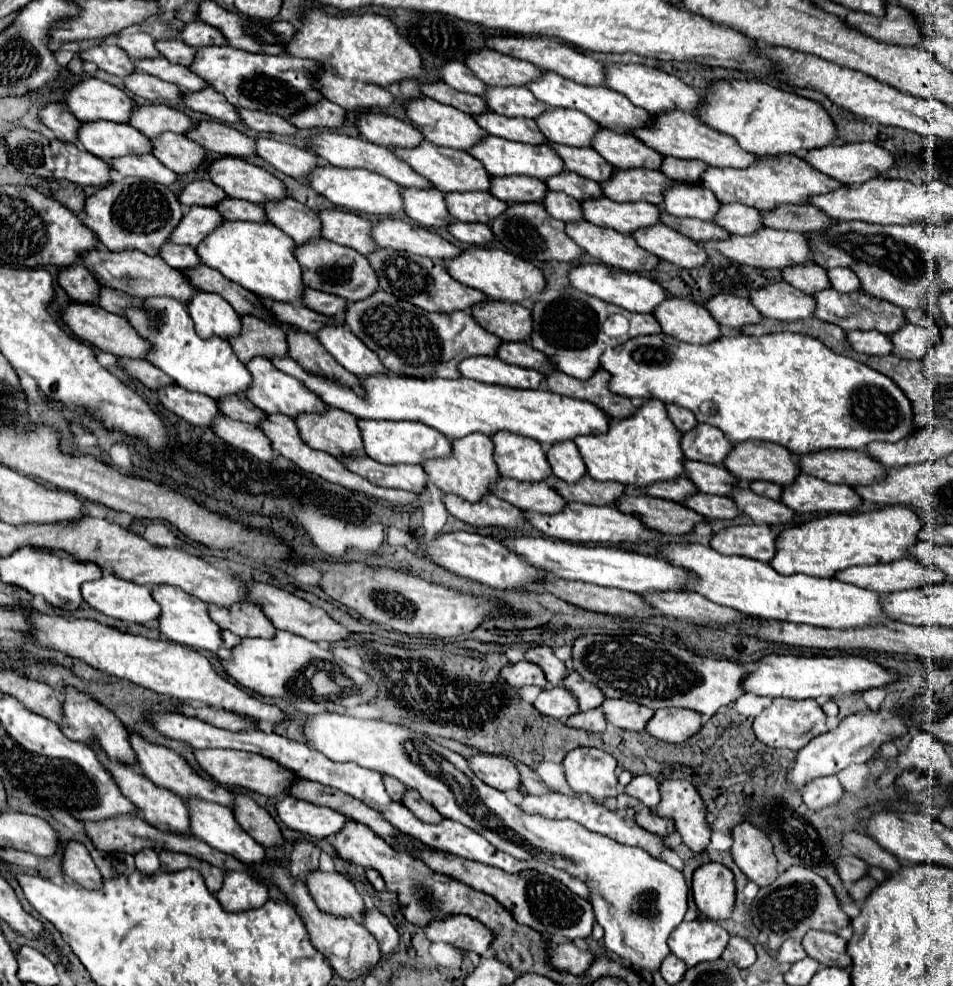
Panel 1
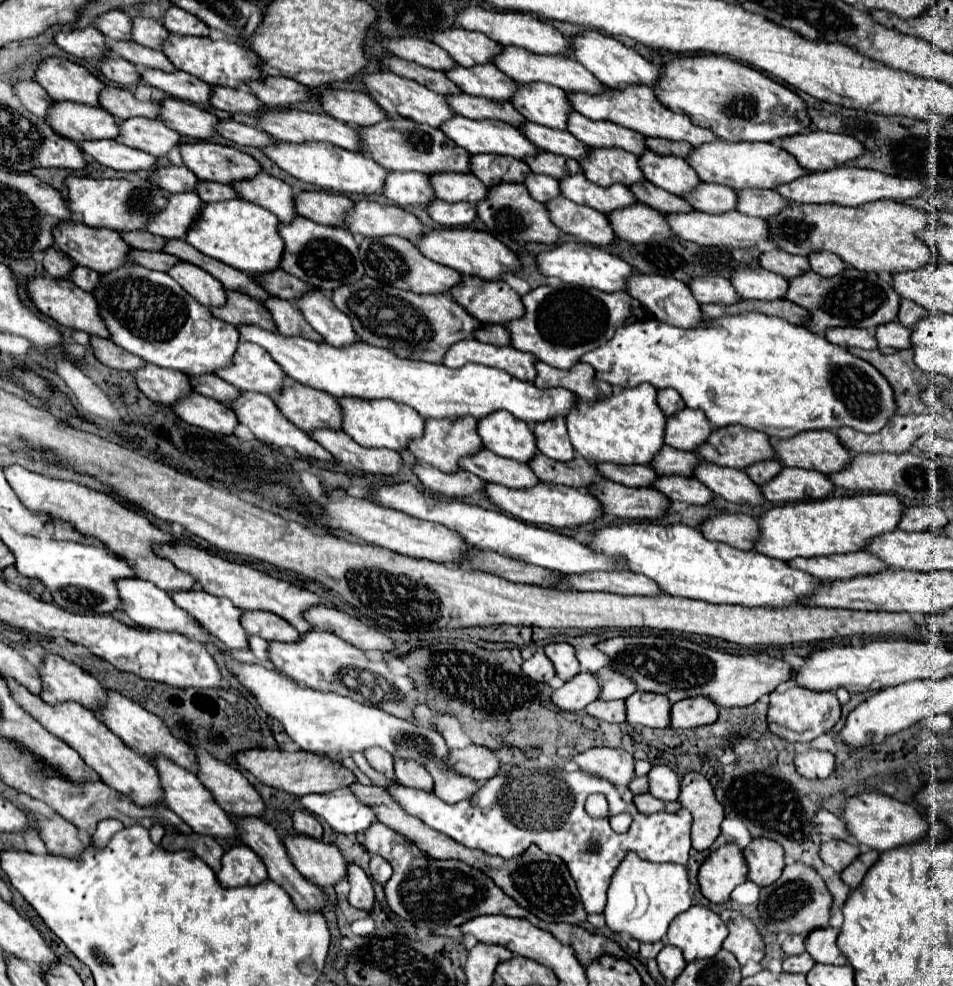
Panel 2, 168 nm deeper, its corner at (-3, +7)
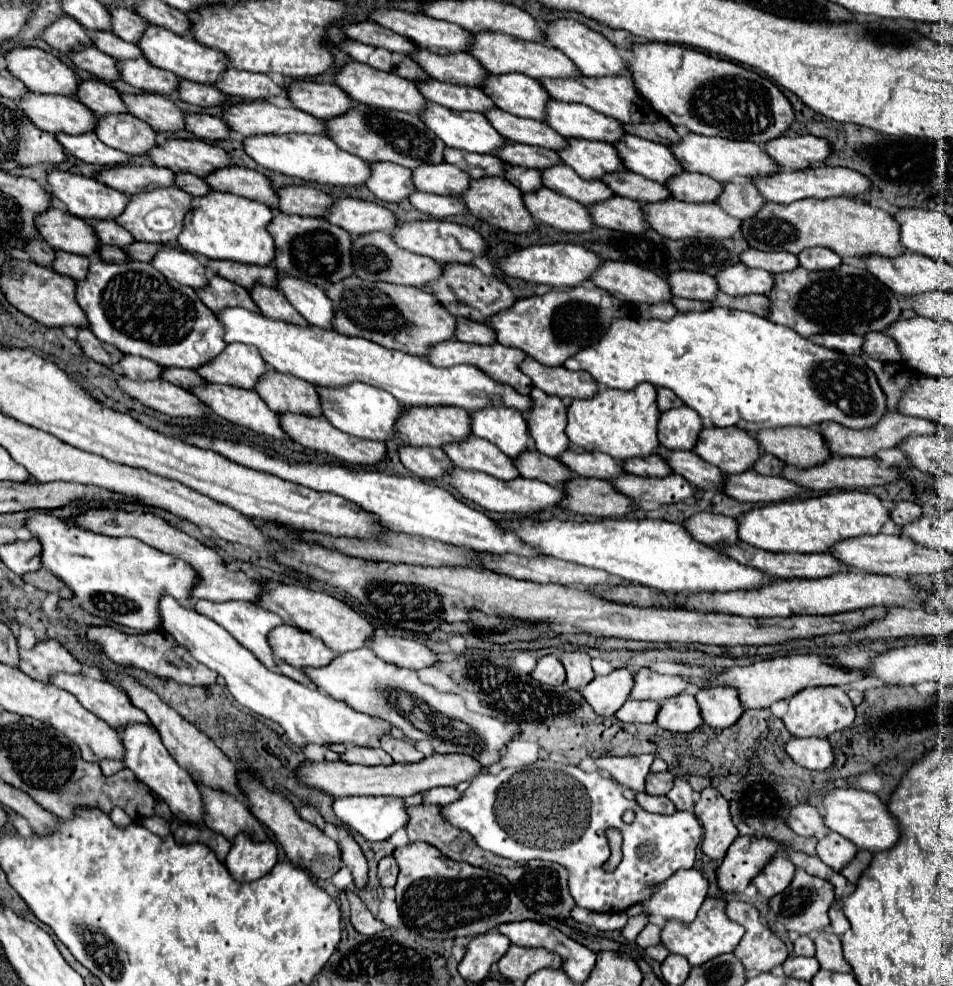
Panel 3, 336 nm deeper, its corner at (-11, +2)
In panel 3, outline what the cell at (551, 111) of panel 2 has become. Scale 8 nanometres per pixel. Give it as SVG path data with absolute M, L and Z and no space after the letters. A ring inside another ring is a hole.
M509 72L509 74L489 74L483 80L481 90L493 100L493 104L513 116L521 118L533 118L533 120L545 120L545 104L549 100L543 86L539 86L539 80L531 80L529 76Z

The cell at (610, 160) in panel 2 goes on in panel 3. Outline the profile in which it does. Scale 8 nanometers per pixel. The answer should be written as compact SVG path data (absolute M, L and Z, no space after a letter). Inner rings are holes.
M567 138L567 146L557 150L563 164L571 166L581 178L601 180L607 172L625 170L615 148L607 142Z

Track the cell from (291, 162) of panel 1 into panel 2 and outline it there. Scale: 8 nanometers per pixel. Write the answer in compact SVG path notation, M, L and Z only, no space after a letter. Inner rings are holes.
M221 121L219 123L219 135L229 139L229 141L235 141L237 145L249 145L249 147L257 147L257 149L259 147L271 147L271 145L279 143L269 133L265 133L257 127L247 127L247 125L235 123L235 121Z

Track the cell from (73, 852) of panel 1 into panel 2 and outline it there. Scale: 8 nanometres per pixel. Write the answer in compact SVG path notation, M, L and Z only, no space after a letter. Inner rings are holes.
M35 815L35 817L37 817L39 831L41 831L41 839L47 845L51 855L79 859L79 855L85 851L85 843L81 841L75 825L71 825L59 815L51 819L45 819L41 815Z

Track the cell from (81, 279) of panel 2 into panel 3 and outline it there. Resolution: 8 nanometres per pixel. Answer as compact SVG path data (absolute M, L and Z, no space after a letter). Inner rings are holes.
M57 250L51 268L63 276L73 278L73 280L83 280L83 276L87 276L87 270L89 270L89 258Z

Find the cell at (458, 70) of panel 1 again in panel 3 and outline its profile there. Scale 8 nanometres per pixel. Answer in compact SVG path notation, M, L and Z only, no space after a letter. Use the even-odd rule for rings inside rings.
M357 22L357 24L345 24L341 26L343 34L351 40L357 40L357 42L363 42L363 44L369 44L369 46L379 46L379 48L387 48L387 50L393 50L393 52L401 52L401 54L411 54L417 46L391 32L389 28L383 28L375 22Z

